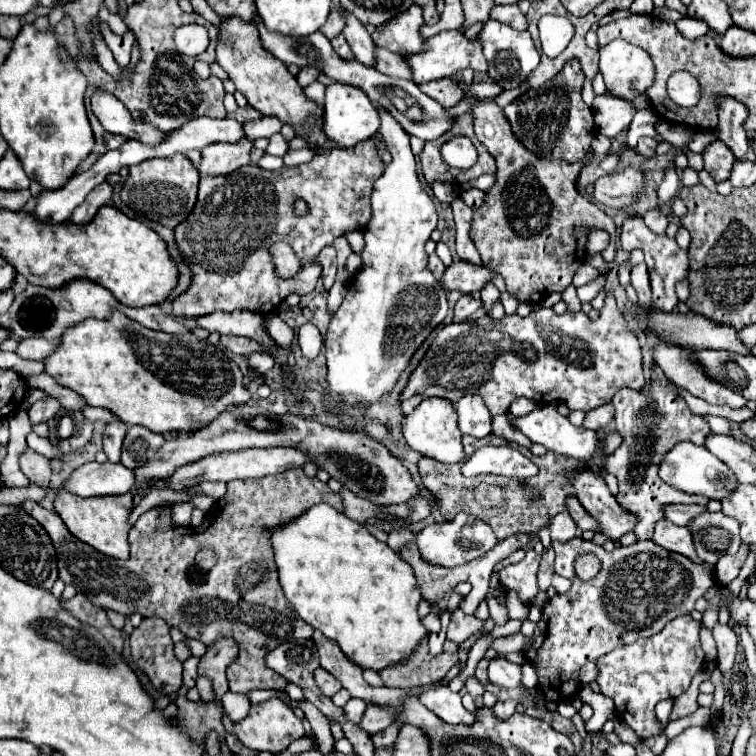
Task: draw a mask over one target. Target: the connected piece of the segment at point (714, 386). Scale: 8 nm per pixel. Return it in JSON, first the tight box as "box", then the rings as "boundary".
{"box":[654,343,746,409],"boundary":[[[660,343],[654,359],[670,381],[690,391],[694,397],[700,397],[712,405],[728,405],[732,409],[746,407],[746,399],[738,391],[732,391],[702,373],[692,351],[684,351],[670,343]]]}

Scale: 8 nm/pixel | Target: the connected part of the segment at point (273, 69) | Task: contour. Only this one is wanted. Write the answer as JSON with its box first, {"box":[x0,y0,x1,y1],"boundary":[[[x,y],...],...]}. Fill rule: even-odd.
{"box":[216,17,322,129],"boundary":[[[228,17],[228,21],[222,19],[218,29],[216,63],[228,73],[228,77],[234,81],[236,89],[248,99],[248,103],[262,115],[276,115],[284,123],[298,129],[306,115],[322,113],[310,99],[306,99],[302,87],[296,83],[296,77],[290,75],[286,65],[280,59],[272,57],[260,45],[256,21],[240,21],[240,17]]]}

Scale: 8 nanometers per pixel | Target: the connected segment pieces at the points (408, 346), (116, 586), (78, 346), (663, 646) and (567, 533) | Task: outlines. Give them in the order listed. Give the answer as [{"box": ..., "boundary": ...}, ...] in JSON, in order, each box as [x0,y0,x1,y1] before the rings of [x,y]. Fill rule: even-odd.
[{"box":[326,111,448,409],"boundary":[[[380,111],[380,137],[384,139],[392,163],[386,167],[382,177],[374,183],[372,191],[372,219],[366,225],[364,241],[366,247],[360,253],[362,267],[352,277],[348,293],[334,313],[328,333],[326,333],[326,361],[328,361],[328,383],[330,391],[326,395],[326,407],[334,409],[338,401],[346,401],[348,405],[360,405],[360,403],[374,403],[384,393],[388,393],[398,375],[406,369],[412,353],[420,347],[420,343],[428,337],[428,333],[440,325],[448,313],[446,293],[426,267],[426,251],[424,243],[430,239],[430,233],[436,229],[436,207],[432,199],[424,193],[418,173],[416,173],[416,161],[410,151],[410,135],[404,133],[404,129],[398,125],[394,117],[390,117],[386,111]]]},{"box":[22,467,342,693],"boundary":[[[300,467],[288,469],[278,475],[252,479],[252,481],[242,481],[242,479],[228,481],[226,495],[214,503],[214,507],[206,513],[204,525],[198,527],[202,531],[192,531],[194,527],[186,527],[186,529],[176,527],[172,523],[172,517],[160,515],[156,509],[150,509],[144,515],[140,515],[140,519],[128,533],[130,557],[124,561],[106,557],[106,555],[98,553],[96,549],[92,549],[90,545],[86,547],[86,543],[72,537],[70,531],[66,529],[66,525],[62,523],[62,519],[54,511],[48,511],[34,501],[24,501],[22,507],[26,513],[32,513],[32,517],[36,517],[36,521],[40,521],[40,525],[48,531],[48,535],[56,547],[60,579],[68,585],[74,585],[78,589],[78,593],[84,593],[92,601],[92,605],[102,607],[102,609],[114,609],[124,615],[140,613],[142,617],[160,617],[170,627],[178,627],[186,637],[200,639],[204,645],[210,645],[218,637],[234,637],[234,641],[238,643],[238,657],[226,669],[230,691],[232,693],[250,693],[254,689],[284,689],[286,687],[284,677],[280,677],[278,673],[272,673],[272,669],[268,669],[264,665],[264,657],[276,645],[282,645],[292,639],[294,623],[298,617],[282,593],[282,587],[278,583],[276,565],[272,559],[270,541],[262,527],[286,523],[316,503],[334,503],[334,509],[342,511],[340,495],[330,491],[330,487],[326,483],[322,483],[320,479],[306,477]],[[202,547],[212,549],[216,553],[216,565],[208,571],[204,571],[196,563],[196,555]]]},{"box":[44,309,250,435],"boundary":[[[116,309],[108,321],[88,319],[72,329],[64,331],[60,345],[50,357],[44,359],[46,373],[60,385],[82,395],[88,405],[104,407],[112,411],[120,421],[128,425],[144,425],[154,433],[166,435],[168,431],[192,431],[208,425],[228,405],[240,405],[250,399],[250,393],[242,385],[240,367],[218,347],[208,343],[184,343],[176,335],[152,331],[140,323],[128,319]]]},{"box":[596,615,704,737],"boundary":[[[690,615],[672,619],[660,633],[640,639],[634,645],[622,645],[596,661],[600,693],[610,697],[616,713],[624,719],[638,737],[654,737],[662,733],[662,723],[656,717],[656,703],[662,699],[676,699],[688,687],[692,677],[704,665],[704,651],[700,649],[700,623]]]},{"box":[548,511,578,543],"boundary":[[[568,511],[552,515],[550,521],[548,521],[548,531],[550,531],[552,541],[558,541],[558,543],[566,543],[566,541],[570,541],[572,537],[578,535],[578,527],[572,521]]]}]

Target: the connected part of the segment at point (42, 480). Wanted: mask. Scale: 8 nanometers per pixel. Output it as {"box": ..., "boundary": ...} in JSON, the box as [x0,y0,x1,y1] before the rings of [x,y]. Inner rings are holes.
{"box":[20,449,50,489],"boundary":[[[26,449],[24,453],[20,453],[20,469],[30,479],[30,483],[44,485],[44,489],[48,487],[50,461],[44,455],[36,453],[34,449]]]}

